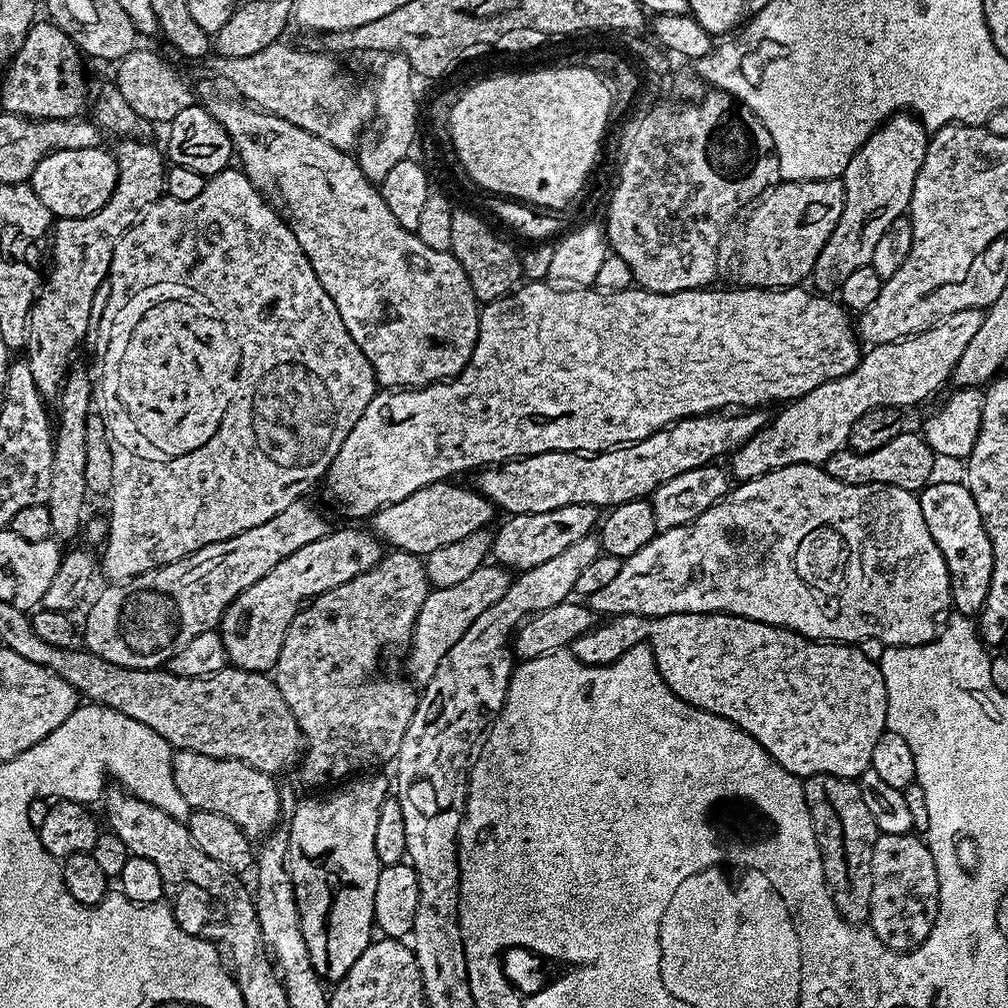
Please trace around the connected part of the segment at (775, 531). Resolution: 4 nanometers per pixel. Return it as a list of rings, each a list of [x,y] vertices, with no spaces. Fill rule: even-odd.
[[[795,464],[782,466],[753,480],[737,483],[728,495],[721,498],[718,504],[710,506],[710,510],[706,510],[692,524],[674,526],[674,530],[665,532],[657,531],[656,537],[646,542],[646,546],[642,546],[638,554],[623,557],[614,582],[608,583],[595,594],[590,594],[586,597],[586,603],[593,613],[604,618],[613,616],[659,618],[675,612],[727,612],[729,616],[744,616],[748,620],[757,620],[763,624],[777,624],[780,628],[790,628],[793,632],[801,632],[810,640],[859,642],[869,636],[878,638],[886,646],[905,648],[928,644],[936,639],[938,635],[936,619],[940,615],[943,617],[949,611],[952,603],[952,583],[950,574],[946,570],[946,562],[942,558],[942,550],[938,550],[934,538],[930,538],[930,530],[926,530],[926,518],[922,518],[922,506],[917,493],[907,492],[889,484],[850,486],[846,482],[838,482],[838,478],[830,478],[830,474],[824,471],[821,465]]]

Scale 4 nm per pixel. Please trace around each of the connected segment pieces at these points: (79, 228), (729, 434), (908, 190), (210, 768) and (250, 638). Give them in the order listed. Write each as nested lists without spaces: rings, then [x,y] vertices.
[[[124,138],[117,144],[120,145],[114,148],[114,162],[120,174],[106,206],[89,216],[57,219],[50,232],[52,269],[43,277],[36,301],[32,304],[26,345],[26,362],[34,374],[34,382],[41,396],[45,398],[59,397],[73,367],[72,355],[79,350],[88,327],[94,323],[94,294],[98,294],[98,286],[107,281],[114,258],[114,246],[118,246],[124,233],[120,216],[143,216],[144,211],[166,192],[166,156],[161,149],[159,152],[152,145],[154,143],[141,142],[139,139]]]
[[[736,410],[731,414],[709,414],[707,416],[688,416],[669,424],[661,432],[650,434],[632,444],[617,446],[607,452],[585,454],[582,452],[547,452],[533,456],[521,456],[514,460],[505,460],[503,464],[489,464],[475,473],[474,487],[497,509],[504,514],[546,514],[546,510],[558,510],[562,506],[589,504],[597,510],[611,510],[620,504],[634,502],[651,497],[653,492],[662,486],[662,482],[670,482],[670,478],[678,478],[678,474],[686,474],[686,470],[694,470],[698,466],[719,461],[719,456],[727,457],[737,452],[758,430],[768,423],[769,413],[764,410]]]
[[[898,112],[875,128],[866,142],[850,158],[844,175],[844,205],[842,218],[830,234],[822,254],[812,267],[810,277],[815,291],[820,294],[839,293],[842,282],[854,270],[871,264],[874,246],[886,234],[886,226],[908,211],[908,203],[914,190],[914,178],[922,170],[922,158],[926,158],[929,129],[915,115]]]
[[[186,749],[173,751],[172,766],[174,783],[192,810],[210,810],[214,814],[230,818],[230,822],[242,828],[253,842],[267,838],[277,831],[279,824],[276,823],[282,817],[280,788],[271,775],[244,761],[208,757]]]
[[[340,528],[337,532],[336,529],[329,530],[322,538],[318,538],[318,542],[310,542],[307,546],[302,546],[302,550],[294,550],[294,554],[278,562],[278,566],[274,566],[274,570],[258,578],[254,586],[240,592],[238,598],[234,598],[234,602],[224,611],[224,616],[220,619],[218,631],[228,655],[228,664],[248,672],[271,673],[278,662],[278,654],[282,650],[286,630],[302,605],[326,590],[334,590],[334,586],[342,586],[342,582],[350,582],[358,578],[358,574],[366,574],[366,570],[370,570],[381,559],[380,548],[382,549],[381,541],[371,531]]]

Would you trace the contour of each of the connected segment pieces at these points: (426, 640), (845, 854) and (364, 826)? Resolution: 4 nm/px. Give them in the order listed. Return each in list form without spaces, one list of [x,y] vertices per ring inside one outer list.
[[[485,562],[478,570],[474,570],[474,574],[470,574],[470,578],[457,582],[455,586],[432,588],[426,602],[422,602],[422,610],[412,631],[410,647],[407,649],[407,675],[420,686],[434,678],[434,670],[438,670],[442,658],[446,658],[450,646],[454,646],[454,642],[458,642],[458,638],[462,638],[462,634],[474,626],[474,618],[478,618],[478,614],[486,614],[486,610],[490,610],[490,606],[494,606],[494,602],[506,594],[512,581],[509,569],[495,562]]]
[[[814,774],[803,781],[803,786],[810,822],[814,826],[814,838],[822,854],[824,877],[834,906],[849,924],[863,925],[867,921],[870,898],[874,894],[874,842],[878,835],[874,817],[870,815],[866,802],[862,802],[862,790],[856,780],[838,778],[834,774]]]
[[[368,774],[353,779],[349,788],[337,787],[332,790],[337,792],[329,796],[301,799],[295,812],[291,813],[292,825],[286,828],[288,867],[292,869],[296,901],[300,903],[300,929],[308,947],[308,956],[312,959],[312,967],[332,982],[341,980],[348,973],[350,966],[358,962],[362,950],[366,950],[374,939],[374,890],[378,887],[378,874],[382,867],[378,850],[374,850],[374,830],[378,826],[382,802],[390,794],[389,777],[387,780],[380,775],[384,774]]]

